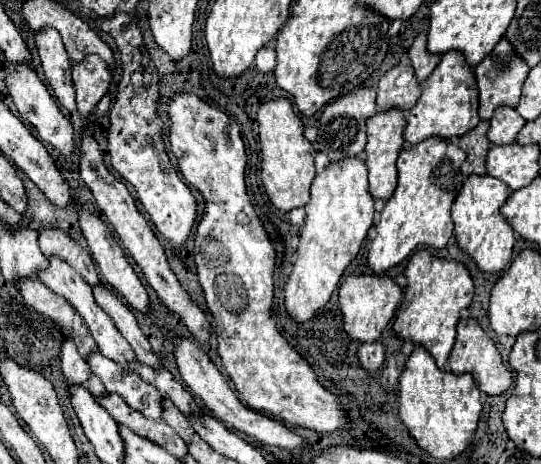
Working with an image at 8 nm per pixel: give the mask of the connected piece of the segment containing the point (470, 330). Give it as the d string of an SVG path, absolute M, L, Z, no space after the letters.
M462 319L458 323L456 345L448 357L448 369L454 371L456 375L470 373L474 377L478 389L486 395L502 395L512 385L512 373L504 367L494 341L482 331L482 327L474 319Z

